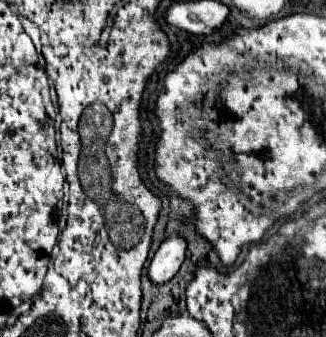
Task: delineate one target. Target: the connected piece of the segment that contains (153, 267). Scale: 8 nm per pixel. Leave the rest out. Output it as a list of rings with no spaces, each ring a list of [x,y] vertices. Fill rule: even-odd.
[[[180,235],[168,237],[158,247],[148,267],[148,279],[152,281],[154,287],[168,283],[178,273],[180,265],[184,263],[184,253],[186,253],[186,241]]]

